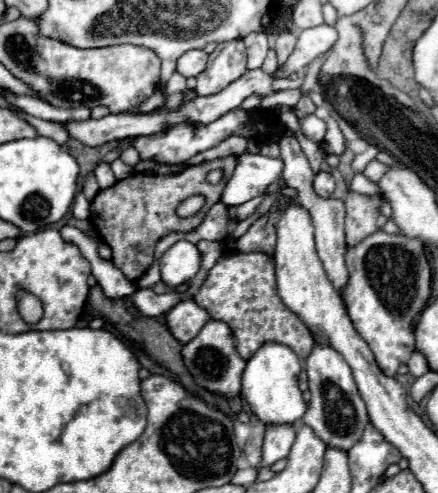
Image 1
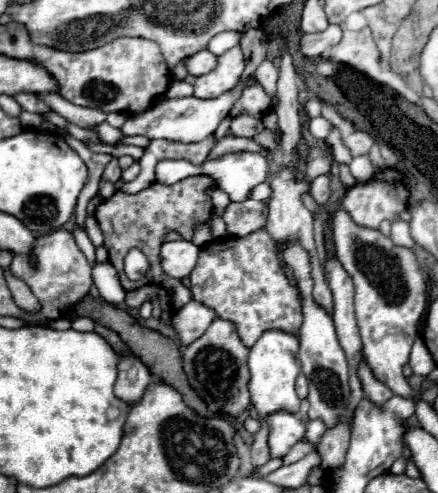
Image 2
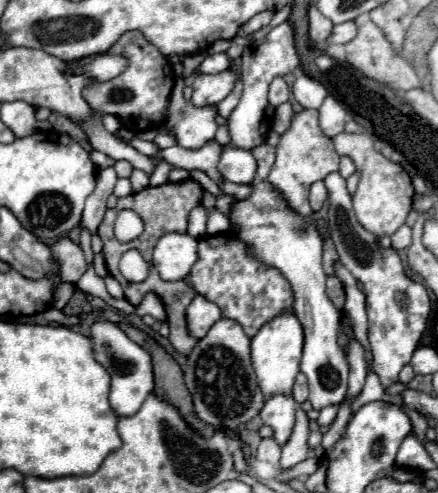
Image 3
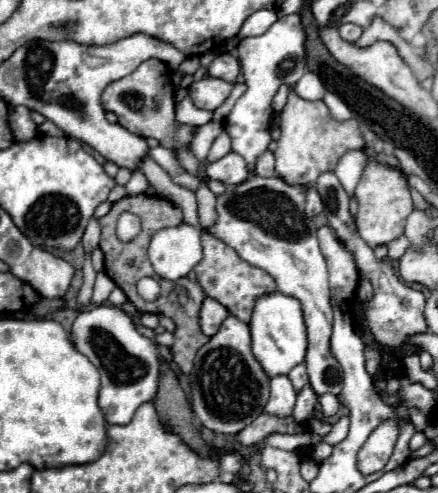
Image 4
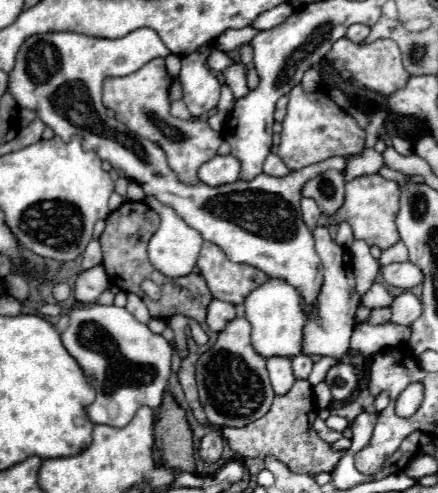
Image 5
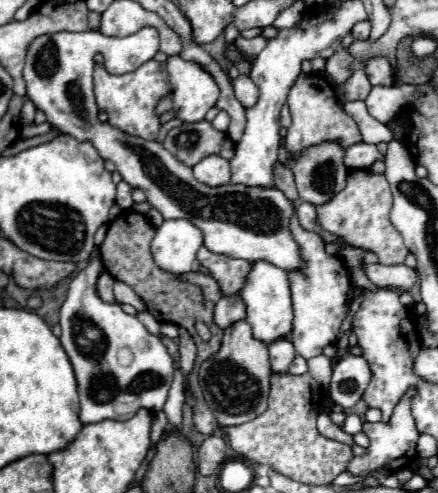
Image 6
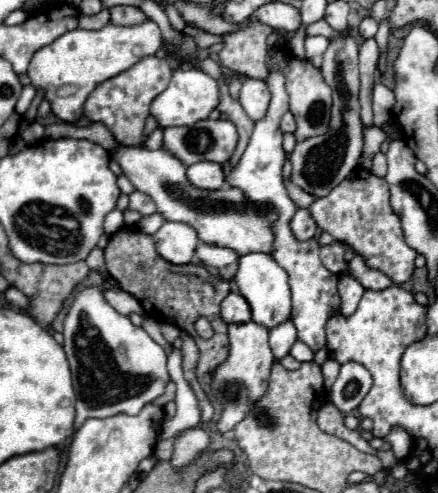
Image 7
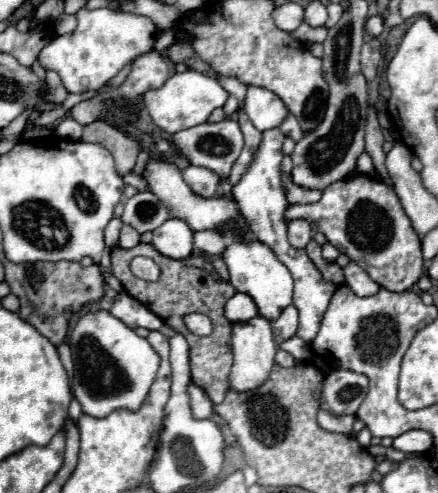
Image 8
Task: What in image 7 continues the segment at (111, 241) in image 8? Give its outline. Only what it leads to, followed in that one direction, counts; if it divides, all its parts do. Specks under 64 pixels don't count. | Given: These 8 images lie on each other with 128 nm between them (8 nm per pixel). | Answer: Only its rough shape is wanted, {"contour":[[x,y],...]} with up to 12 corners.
{"contour":[[114,208],[104,222],[104,232],[112,236],[124,226],[124,216]]}

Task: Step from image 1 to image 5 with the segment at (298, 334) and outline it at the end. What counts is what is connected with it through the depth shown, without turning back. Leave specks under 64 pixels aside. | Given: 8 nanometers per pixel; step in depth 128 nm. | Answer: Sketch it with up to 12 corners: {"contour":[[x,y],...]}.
{"contour":[[212,242],[198,270],[212,296],[240,306],[268,280],[250,264],[230,262]]}

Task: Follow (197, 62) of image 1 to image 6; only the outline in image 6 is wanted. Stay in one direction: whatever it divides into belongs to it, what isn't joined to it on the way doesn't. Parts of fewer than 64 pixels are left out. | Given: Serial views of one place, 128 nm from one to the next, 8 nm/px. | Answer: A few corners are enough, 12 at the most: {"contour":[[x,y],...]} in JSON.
{"contour":[[250,76],[232,80],[242,106],[256,104],[256,84]]}

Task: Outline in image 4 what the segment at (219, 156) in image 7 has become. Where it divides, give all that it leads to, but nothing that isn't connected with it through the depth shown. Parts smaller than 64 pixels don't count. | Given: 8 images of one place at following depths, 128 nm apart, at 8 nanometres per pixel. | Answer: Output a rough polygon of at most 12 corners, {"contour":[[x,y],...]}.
{"contour":[[144,60],[100,102],[118,124],[174,150],[194,128],[176,122],[172,70]]}

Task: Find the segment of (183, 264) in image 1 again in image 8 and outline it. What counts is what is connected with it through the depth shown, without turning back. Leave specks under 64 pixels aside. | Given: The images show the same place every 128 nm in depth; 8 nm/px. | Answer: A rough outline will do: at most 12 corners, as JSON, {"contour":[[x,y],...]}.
{"contour":[[168,218],[152,246],[168,258],[192,254],[192,230]]}

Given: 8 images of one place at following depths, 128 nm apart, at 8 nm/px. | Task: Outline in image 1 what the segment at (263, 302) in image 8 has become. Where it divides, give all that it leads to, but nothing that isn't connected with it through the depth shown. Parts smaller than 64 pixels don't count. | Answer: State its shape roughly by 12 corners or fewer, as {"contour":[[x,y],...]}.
{"contour":[[264,344],[242,376],[242,396],[266,426],[296,424],[308,410],[302,360]]}

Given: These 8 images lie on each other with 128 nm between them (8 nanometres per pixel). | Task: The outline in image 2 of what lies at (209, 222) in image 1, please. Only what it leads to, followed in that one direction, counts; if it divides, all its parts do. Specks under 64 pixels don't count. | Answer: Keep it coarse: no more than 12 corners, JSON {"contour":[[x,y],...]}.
{"contour":[[220,188],[210,190],[214,214],[222,216],[230,204],[228,194]]}

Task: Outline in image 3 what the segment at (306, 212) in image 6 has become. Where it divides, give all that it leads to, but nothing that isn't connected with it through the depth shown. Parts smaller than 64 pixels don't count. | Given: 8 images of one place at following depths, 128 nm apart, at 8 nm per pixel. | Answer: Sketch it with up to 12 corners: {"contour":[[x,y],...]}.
{"contour":[[322,180],[310,186],[310,206],[318,210],[328,198]]}

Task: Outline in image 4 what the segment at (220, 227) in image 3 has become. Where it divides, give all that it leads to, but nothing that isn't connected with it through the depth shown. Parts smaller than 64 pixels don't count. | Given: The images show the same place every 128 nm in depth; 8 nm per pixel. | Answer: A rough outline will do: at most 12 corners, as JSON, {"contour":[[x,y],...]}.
{"contour":[[202,186],[196,192],[200,226],[216,224],[216,196]]}

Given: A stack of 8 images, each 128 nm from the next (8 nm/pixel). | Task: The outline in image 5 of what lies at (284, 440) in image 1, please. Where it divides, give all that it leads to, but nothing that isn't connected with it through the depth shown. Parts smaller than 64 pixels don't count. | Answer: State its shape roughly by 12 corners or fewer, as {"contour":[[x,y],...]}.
{"contour":[[268,358],[268,372],[278,396],[294,384],[290,358]]}

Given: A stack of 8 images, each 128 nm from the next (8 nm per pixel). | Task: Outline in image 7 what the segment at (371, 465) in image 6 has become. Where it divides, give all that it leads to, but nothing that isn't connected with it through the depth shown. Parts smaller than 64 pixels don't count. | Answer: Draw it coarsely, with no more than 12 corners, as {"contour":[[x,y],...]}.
{"contour":[[394,426],[382,440],[400,462],[412,454],[414,438]]}

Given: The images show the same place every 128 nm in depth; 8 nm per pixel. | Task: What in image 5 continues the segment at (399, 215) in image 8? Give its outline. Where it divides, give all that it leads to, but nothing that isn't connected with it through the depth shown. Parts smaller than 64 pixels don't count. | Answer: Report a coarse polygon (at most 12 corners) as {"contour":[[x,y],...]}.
{"contour":[[380,174],[346,182],[354,238],[386,250],[396,230],[400,186]]}

